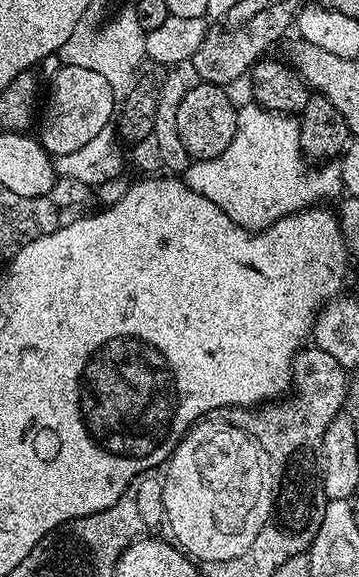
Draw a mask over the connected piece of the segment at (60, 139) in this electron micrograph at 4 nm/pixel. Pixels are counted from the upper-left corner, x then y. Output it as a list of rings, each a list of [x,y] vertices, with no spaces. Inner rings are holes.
[[[61,65],[58,70],[60,71],[53,76],[52,87],[48,90],[48,103],[45,106],[43,103],[38,118],[38,140],[44,145],[44,150],[53,156],[78,152],[98,132],[110,125],[118,110],[118,96],[101,73],[67,65]]]

